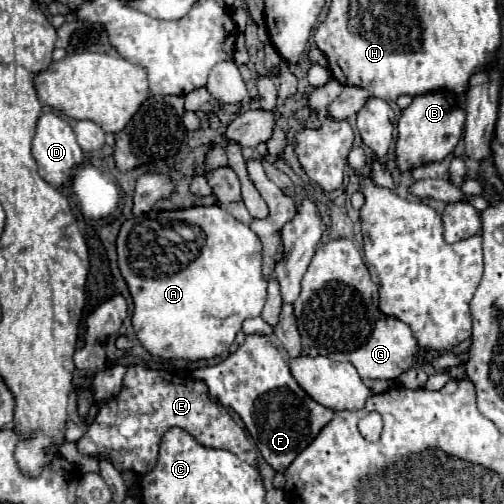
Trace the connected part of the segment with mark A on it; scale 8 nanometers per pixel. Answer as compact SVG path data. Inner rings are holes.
M195 205L177 211L149 211L123 221L117 239L119 269L135 305L133 329L151 355L187 361L221 355L241 331L243 321L261 315L269 285L263 275L261 239L223 207ZM167 223L179 223L179 227L171 229Z

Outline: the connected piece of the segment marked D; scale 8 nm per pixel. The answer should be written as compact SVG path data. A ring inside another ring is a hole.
M45 111L37 125L35 125L35 137L33 137L33 159L39 167L39 175L49 183L49 185L63 185L73 177L73 171L77 165L83 161L83 151L77 145L75 133L67 119L59 111Z

